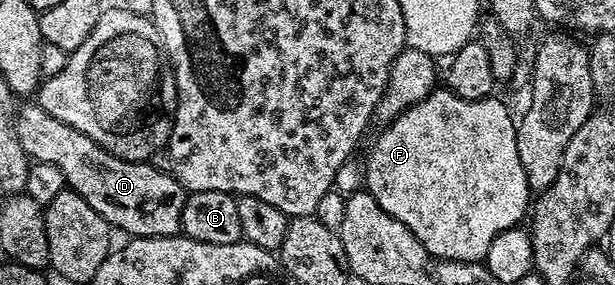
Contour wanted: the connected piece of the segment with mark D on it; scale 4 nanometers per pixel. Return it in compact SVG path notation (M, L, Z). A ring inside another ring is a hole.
M38 103L21 104L16 123L18 140L26 155L33 162L53 164L58 171L62 171L65 186L73 193L82 195L82 199L86 199L86 203L90 203L90 207L94 207L98 215L108 220L109 226L117 230L125 229L132 237L175 237L181 232L180 220L186 190L172 173L158 171L151 163L123 161L120 157L115 157L113 153L108 153L98 143L82 135L82 131L62 123L62 119L54 119L54 115L50 115Z

